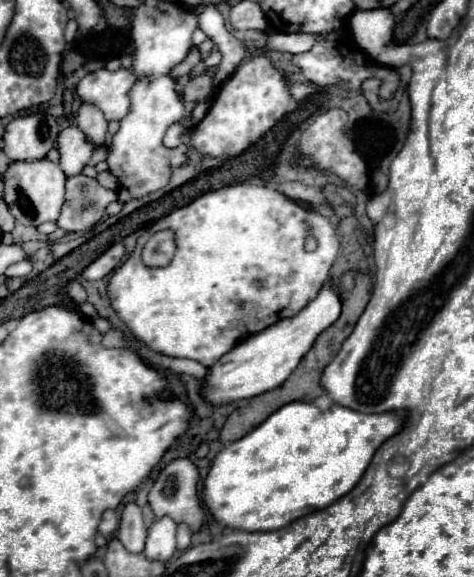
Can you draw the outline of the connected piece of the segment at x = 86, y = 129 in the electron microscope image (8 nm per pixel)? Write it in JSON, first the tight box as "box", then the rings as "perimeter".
{"box":[76,105,108,147],"perimeter":[[[80,105],[78,113],[76,113],[76,123],[82,129],[82,133],[86,133],[88,141],[94,147],[104,145],[108,123],[106,123],[104,115],[96,107],[92,107],[92,105]]]}

